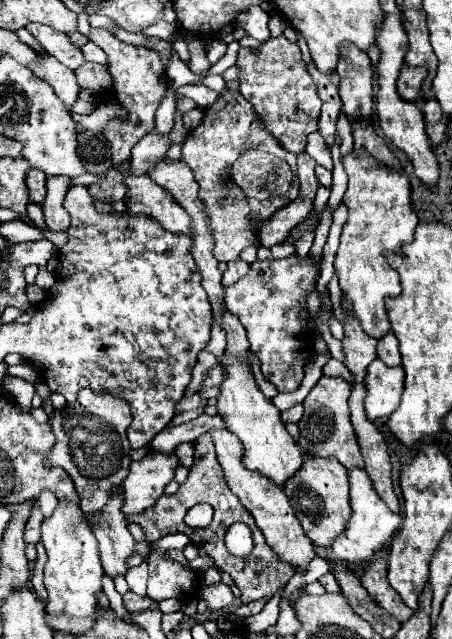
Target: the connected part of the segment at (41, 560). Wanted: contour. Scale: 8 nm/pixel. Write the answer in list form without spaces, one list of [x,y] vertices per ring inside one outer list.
[[[39,542],[39,544],[37,544],[37,560],[35,560],[33,574],[31,574],[31,588],[33,588],[33,592],[35,592],[39,598],[47,598],[47,590],[45,590],[45,586],[43,586],[43,568],[45,568],[45,562],[47,562],[47,554],[45,554],[43,544]]]

